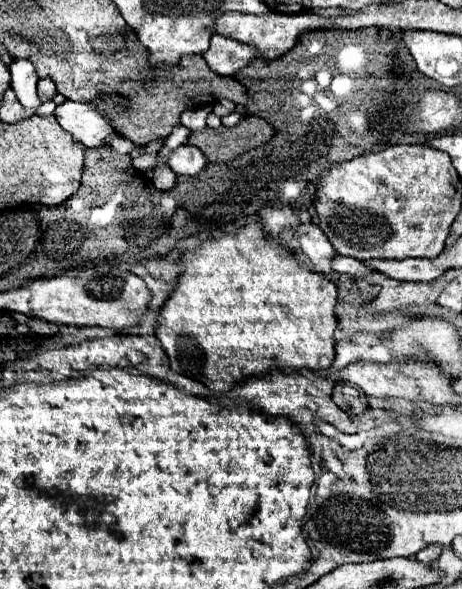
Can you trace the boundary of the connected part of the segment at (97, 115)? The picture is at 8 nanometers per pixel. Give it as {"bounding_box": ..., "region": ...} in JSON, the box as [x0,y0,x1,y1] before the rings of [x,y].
{"bounding_box":[55,101,113,149],"region":[[[65,101],[55,109],[55,117],[59,125],[73,135],[73,141],[81,143],[85,149],[109,145],[113,125],[109,121],[109,111],[103,111],[103,107]]]}

